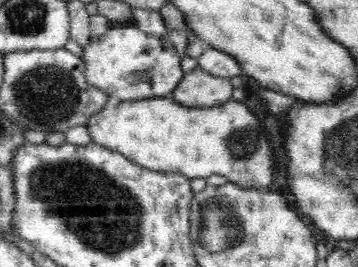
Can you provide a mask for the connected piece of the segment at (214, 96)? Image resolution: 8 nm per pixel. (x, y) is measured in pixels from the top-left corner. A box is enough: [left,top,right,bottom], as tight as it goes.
[171,67,233,107]

